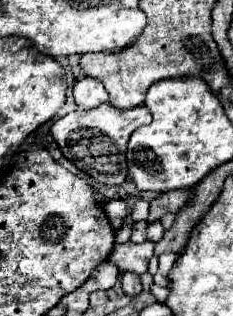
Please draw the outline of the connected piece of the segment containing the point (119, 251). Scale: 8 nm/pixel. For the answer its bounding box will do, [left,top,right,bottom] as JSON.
[110,240,154,274]

